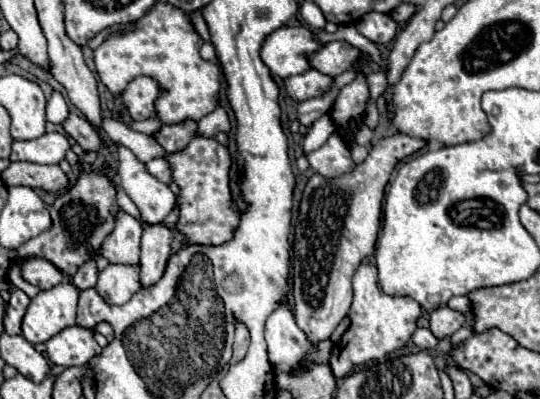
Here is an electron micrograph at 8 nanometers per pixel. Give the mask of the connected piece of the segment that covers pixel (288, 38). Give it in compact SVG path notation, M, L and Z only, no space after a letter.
M281 26L267 36L261 48L261 60L273 76L289 78L293 74L307 72L311 68L309 58L323 46L325 44L319 42L305 26Z

